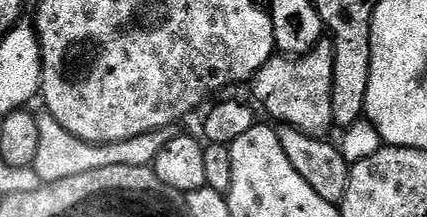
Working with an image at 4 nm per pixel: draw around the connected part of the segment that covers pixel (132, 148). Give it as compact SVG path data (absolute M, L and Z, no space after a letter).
M45 112L37 115L40 128L40 149L32 169L40 176L43 184L68 180L68 176L80 176L80 172L96 172L96 168L116 168L117 166L153 167L156 156L164 149L164 144L175 135L173 129L144 132L144 136L132 136L132 140L109 142L107 146L97 146L95 142L85 142L64 129L52 115Z

